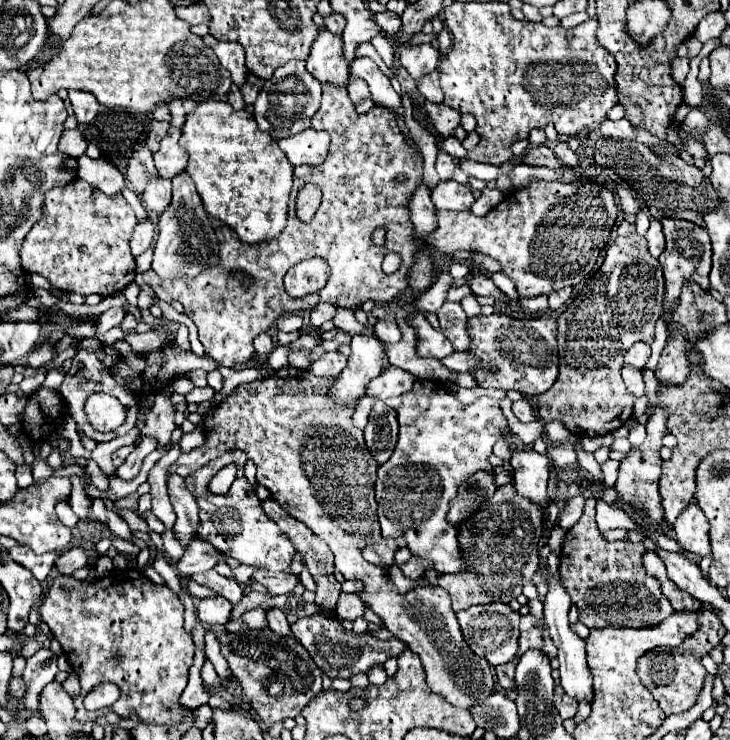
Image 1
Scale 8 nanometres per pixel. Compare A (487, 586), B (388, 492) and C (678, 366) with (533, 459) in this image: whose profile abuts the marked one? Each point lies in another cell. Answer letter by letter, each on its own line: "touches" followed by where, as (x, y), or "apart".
A: touches (527, 498)
B: touches (522, 450)
C: apart

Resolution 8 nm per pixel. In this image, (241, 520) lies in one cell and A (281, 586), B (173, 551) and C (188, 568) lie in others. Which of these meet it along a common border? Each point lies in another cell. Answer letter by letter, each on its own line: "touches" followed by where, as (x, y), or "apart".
A: touches (274, 572)
B: apart
C: touches (211, 544)

